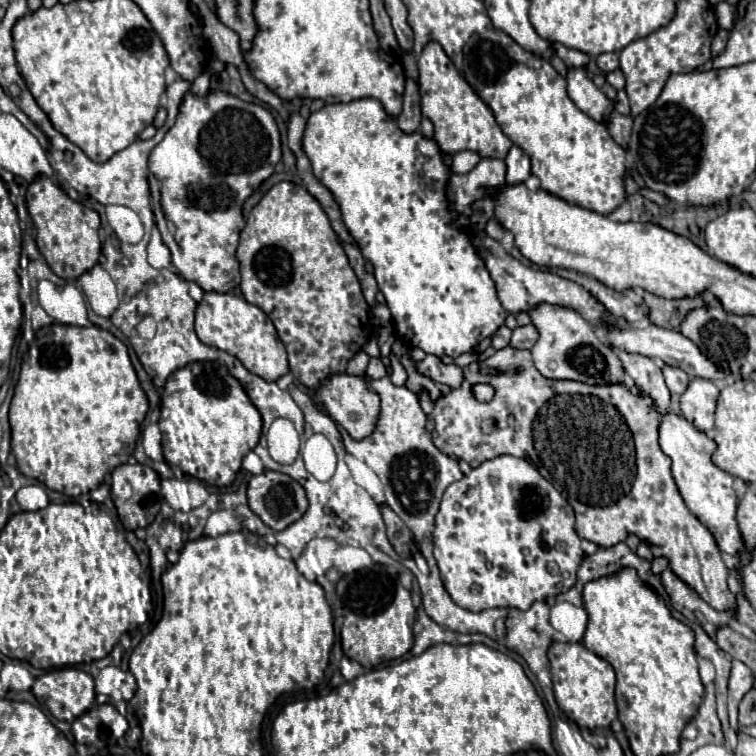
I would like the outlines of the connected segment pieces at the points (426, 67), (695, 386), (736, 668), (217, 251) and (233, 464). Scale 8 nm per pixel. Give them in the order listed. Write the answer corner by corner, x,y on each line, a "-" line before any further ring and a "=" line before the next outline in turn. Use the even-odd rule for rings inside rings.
429,42
419,60
419,94
423,118
429,118
435,126
435,140
445,154
457,154
461,150
473,150
481,158
505,158
513,142
499,128
491,108
473,92
467,80
455,70
453,62
443,52
441,44
=
693,378
681,396
681,414
701,432
713,430
713,414
719,388
711,380
=
733,660
731,668
731,678
729,678
729,718
731,718
731,728
737,728
737,704
743,700
743,696
753,688
755,676
753,672
739,660
=
191,90
179,104
175,124
169,128
165,138
149,154
149,172
161,184
161,208
165,218
175,224
175,242
181,248
181,274
185,280
195,282
205,292
231,292
239,284
239,262
235,256
239,244
243,218
243,202
265,182
275,164
281,160
281,136
273,114
259,104
243,102
241,98
209,90
205,96
197,96
=
191,362
173,372
163,388
159,428
163,434
163,456
169,466
179,466
183,474
203,480
211,486
229,486
235,480
241,460
251,452
261,436
261,416
255,404
251,404
247,392
229,374
229,370
217,362

